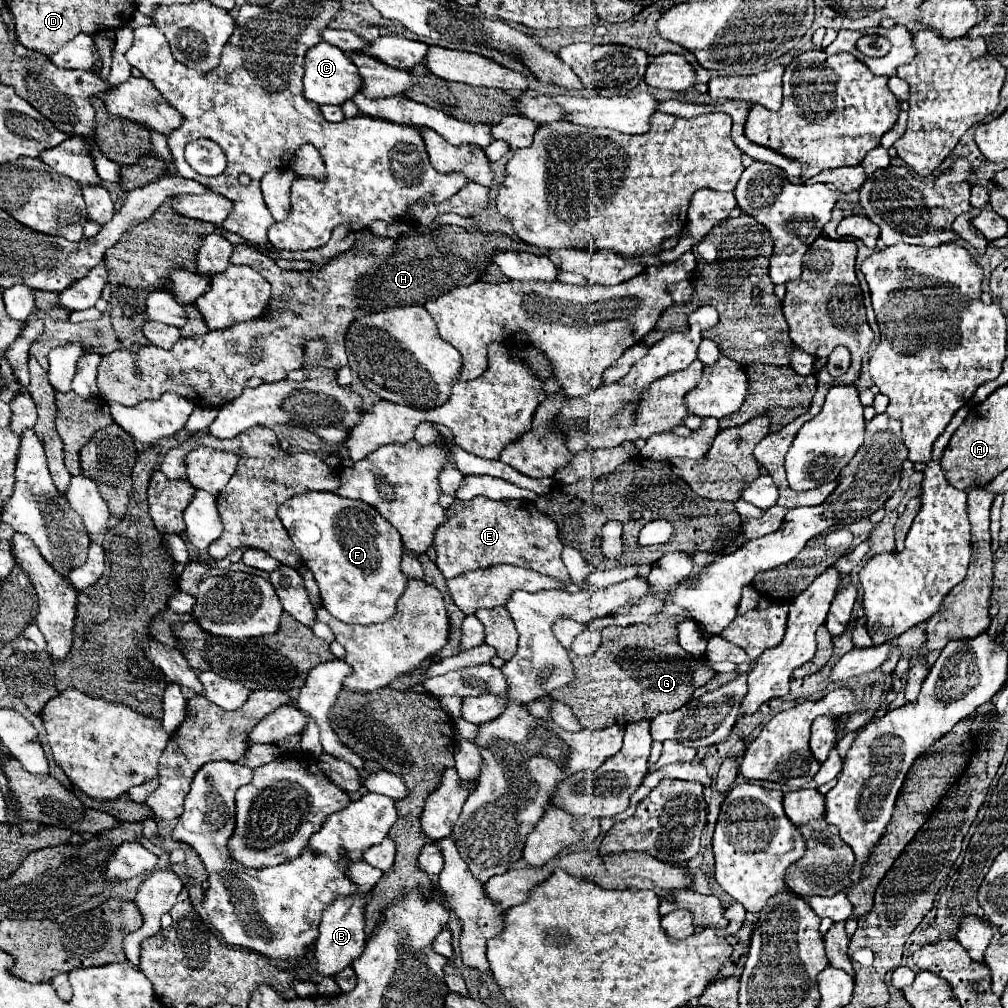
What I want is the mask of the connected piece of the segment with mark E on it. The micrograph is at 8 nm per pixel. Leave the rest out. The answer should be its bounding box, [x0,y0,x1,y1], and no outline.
[435,496,569,582]

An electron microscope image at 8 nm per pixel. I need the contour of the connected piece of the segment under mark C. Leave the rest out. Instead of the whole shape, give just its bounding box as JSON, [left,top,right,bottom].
[303,42,363,106]

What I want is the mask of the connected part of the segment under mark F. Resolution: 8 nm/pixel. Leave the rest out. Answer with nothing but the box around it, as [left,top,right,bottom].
[277,492,407,624]

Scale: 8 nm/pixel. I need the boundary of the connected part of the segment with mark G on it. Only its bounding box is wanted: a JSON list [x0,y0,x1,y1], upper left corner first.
[551,618,715,728]

